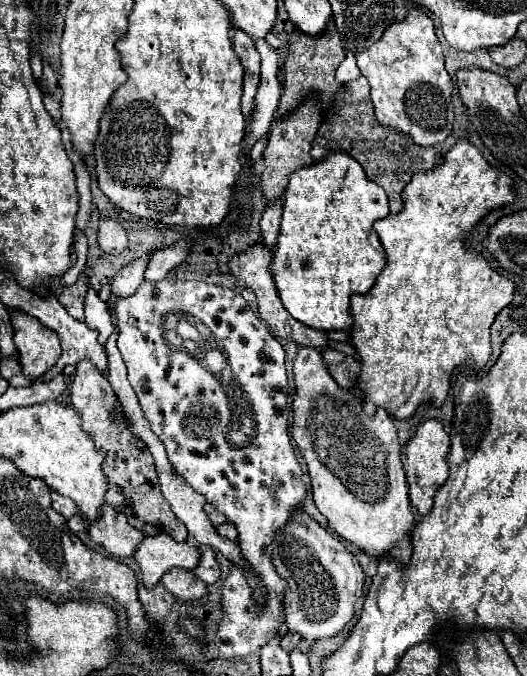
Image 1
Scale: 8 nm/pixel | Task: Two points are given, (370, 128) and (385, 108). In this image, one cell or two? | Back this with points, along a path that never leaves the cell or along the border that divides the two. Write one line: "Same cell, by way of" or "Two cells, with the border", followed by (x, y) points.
Two cells, with the border (361, 76), (366, 77), (369, 83), (371, 102), (375, 109), (375, 118), (384, 127), (392, 128), (397, 132), (410, 136), (414, 143), (425, 147)

